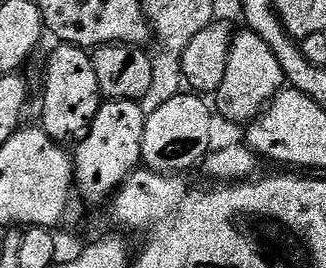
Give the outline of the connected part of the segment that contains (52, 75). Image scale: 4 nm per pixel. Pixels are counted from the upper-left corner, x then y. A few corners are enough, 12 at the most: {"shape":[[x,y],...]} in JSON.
{"shape":[[63,43],[44,73],[44,121],[68,147],[102,104],[93,54]]}

